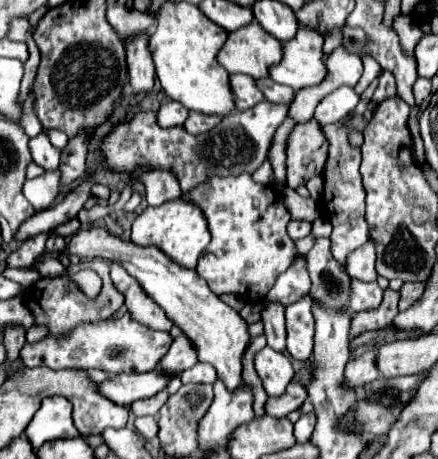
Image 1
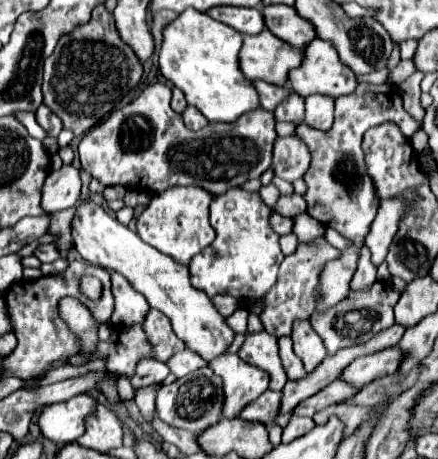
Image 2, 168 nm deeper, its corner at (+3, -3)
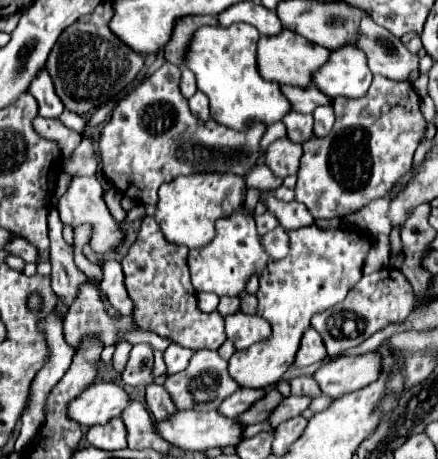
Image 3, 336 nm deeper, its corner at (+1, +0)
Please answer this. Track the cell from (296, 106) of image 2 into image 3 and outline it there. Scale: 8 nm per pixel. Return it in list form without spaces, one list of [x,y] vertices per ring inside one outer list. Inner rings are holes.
[[[288,112],[282,118],[284,126],[288,128],[288,138],[292,142],[300,142],[312,136],[312,114],[300,114],[300,112]]]

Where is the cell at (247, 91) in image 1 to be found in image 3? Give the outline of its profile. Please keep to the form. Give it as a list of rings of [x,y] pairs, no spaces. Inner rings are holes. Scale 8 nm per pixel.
[[[282,84],[280,86],[280,92],[292,104],[292,108],[296,112],[302,112],[302,114],[312,114],[316,106],[322,106],[322,104],[330,104],[332,102],[328,96],[324,96],[314,86],[300,88],[300,86],[286,86],[286,84]]]

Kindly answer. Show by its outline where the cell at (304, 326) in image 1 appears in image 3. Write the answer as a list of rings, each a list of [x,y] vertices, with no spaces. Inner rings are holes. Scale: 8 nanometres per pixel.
[[[308,328],[300,340],[300,348],[296,352],[296,368],[304,368],[308,364],[320,362],[322,358],[326,358],[326,348],[322,338],[318,336],[318,332],[314,328]]]

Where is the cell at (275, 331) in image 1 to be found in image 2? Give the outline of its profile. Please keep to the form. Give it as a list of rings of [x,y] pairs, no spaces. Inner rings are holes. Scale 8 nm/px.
[[[280,337],[278,345],[280,345],[280,357],[282,357],[282,367],[286,371],[286,377],[290,381],[296,381],[296,379],[302,379],[304,375],[308,375],[304,371],[302,363],[300,363],[300,359],[292,351],[292,339],[290,337]]]

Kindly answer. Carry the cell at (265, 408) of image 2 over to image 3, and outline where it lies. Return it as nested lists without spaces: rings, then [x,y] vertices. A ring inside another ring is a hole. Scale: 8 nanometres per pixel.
[[[238,388],[238,392],[234,392],[232,396],[226,398],[226,402],[222,402],[222,406],[218,408],[218,412],[224,414],[224,416],[228,416],[228,418],[240,416],[242,412],[246,412],[246,408],[250,408],[252,404],[256,404],[264,394],[266,394],[266,390]]]

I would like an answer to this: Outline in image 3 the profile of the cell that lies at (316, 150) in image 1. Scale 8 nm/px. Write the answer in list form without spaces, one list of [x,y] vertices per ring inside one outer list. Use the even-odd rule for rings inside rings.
[[[282,138],[268,146],[264,162],[274,172],[274,176],[286,178],[298,172],[300,158],[302,158],[302,144],[296,144],[290,138]]]

